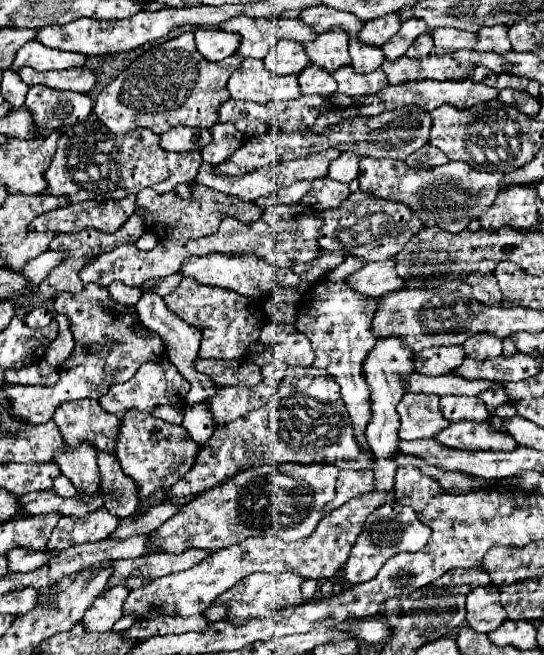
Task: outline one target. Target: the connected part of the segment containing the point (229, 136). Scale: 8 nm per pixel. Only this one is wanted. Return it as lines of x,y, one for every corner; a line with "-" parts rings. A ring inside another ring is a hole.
216,123
210,129
210,135
212,135
212,141
200,151
202,159
210,165
216,165
228,159
228,155
232,155
232,151
236,151
244,139
244,133
240,133
232,123

